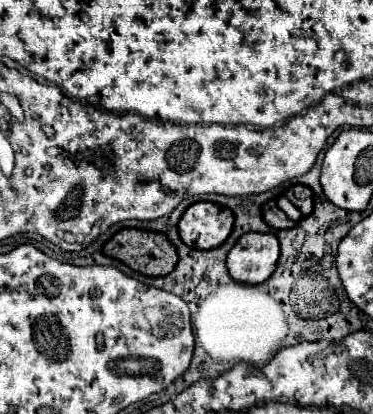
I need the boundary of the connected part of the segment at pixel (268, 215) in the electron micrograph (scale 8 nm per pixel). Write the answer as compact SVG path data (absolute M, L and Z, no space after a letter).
M273 199L263 205L263 221L265 221L269 227L273 227L275 231L277 231L277 229L287 229L287 227L295 225L295 221L291 221L291 219L275 205Z

